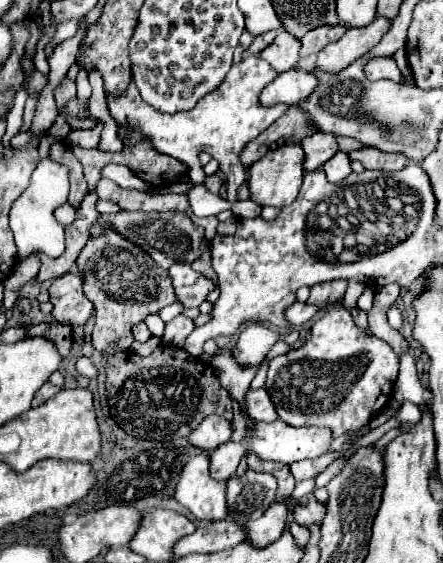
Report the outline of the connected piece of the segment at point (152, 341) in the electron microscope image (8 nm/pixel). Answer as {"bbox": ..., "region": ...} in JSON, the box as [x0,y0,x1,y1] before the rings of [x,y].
{"bbox":[130,336,161,356],"region":[[[151,336],[149,340],[143,344],[135,340],[130,349],[140,356],[148,356],[159,344],[161,344],[161,339]]]}

